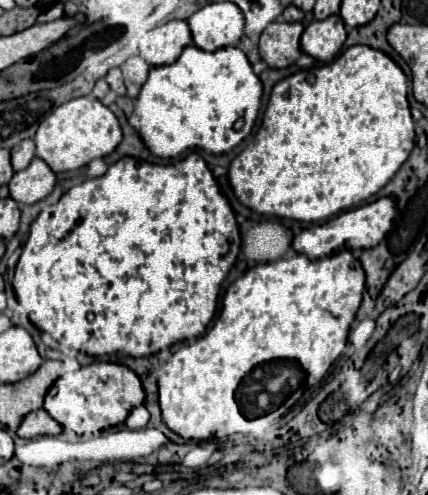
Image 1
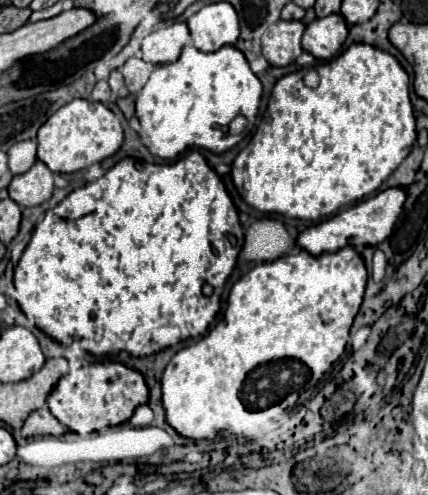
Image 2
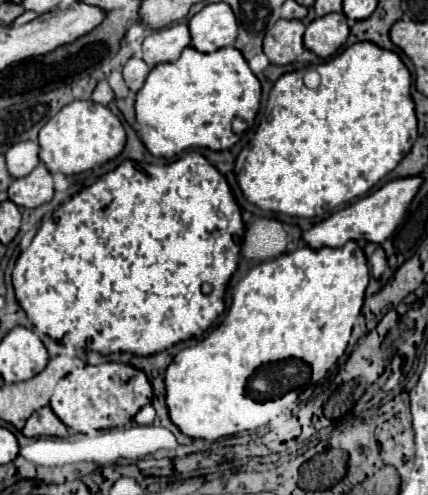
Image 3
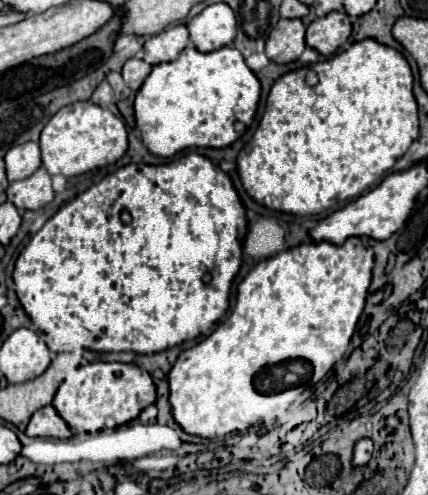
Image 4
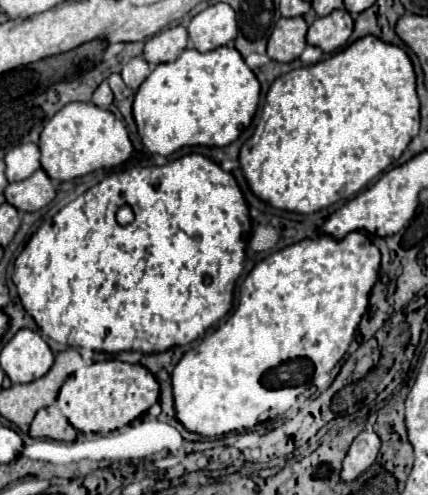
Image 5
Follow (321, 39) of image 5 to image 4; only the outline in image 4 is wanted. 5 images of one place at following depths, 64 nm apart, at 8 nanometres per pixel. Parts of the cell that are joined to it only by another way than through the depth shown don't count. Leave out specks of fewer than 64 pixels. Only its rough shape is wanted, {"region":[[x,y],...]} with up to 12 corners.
{"region":[[330,12],[306,30],[306,44],[332,56],[350,36],[346,12]]}

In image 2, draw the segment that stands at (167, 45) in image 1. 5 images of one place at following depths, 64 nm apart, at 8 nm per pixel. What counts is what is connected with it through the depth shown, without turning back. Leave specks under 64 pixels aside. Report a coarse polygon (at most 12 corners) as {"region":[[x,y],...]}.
{"region":[[172,22],[142,40],[146,64],[176,62],[190,44],[186,22]]}

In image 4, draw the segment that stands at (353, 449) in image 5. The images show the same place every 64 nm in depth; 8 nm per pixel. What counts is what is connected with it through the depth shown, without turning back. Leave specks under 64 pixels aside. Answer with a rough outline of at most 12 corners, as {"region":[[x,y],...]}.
{"region":[[360,438],[354,446],[352,468],[362,468],[370,462],[374,442]]}

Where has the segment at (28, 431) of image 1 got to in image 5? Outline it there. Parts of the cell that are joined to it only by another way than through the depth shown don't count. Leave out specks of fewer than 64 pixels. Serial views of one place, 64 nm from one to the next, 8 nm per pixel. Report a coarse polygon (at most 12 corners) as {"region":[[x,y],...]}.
{"region":[[56,406],[38,410],[32,438],[74,442],[76,428]]}

